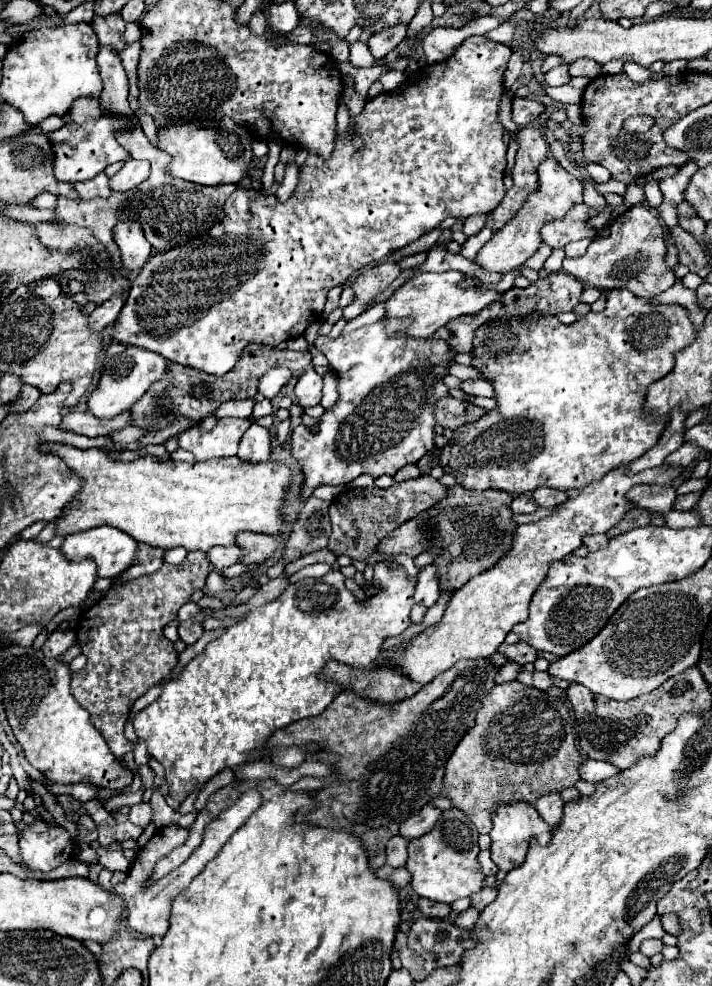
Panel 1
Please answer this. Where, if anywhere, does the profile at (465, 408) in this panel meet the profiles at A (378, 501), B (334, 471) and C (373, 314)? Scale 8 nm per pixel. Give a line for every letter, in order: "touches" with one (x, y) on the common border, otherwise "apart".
A: apart
B: touches (436, 404)
C: apart

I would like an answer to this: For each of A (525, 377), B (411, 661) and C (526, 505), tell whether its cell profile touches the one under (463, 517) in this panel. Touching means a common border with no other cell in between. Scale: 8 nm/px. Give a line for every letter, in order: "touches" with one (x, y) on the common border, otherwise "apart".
A: touches (485, 488)
B: touches (492, 563)
C: touches (510, 505)

